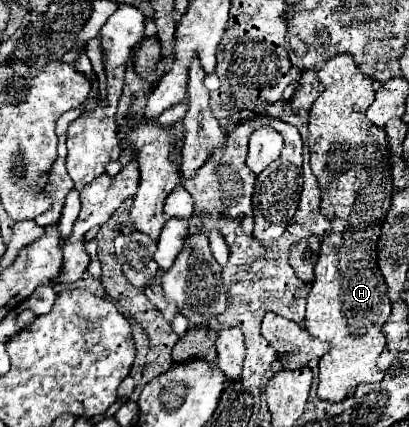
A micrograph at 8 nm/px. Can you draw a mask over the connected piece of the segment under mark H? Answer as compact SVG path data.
M338 54L328 60L322 70L318 70L318 80L324 84L324 92L316 98L308 116L308 146L310 146L310 168L316 174L320 196L322 196L322 214L332 222L332 230L322 238L320 256L314 266L316 278L312 290L308 294L308 310L306 310L306 330L330 344L330 350L320 358L320 382L318 396L326 402L342 402L352 396L362 382L380 382L384 378L376 360L386 348L386 338L382 334L382 326L386 324L392 302L388 296L388 288L384 284L384 276L380 268L376 268L376 242L380 238L380 226L384 224L386 212L392 200L392 176L388 174L388 140L386 130L376 128L376 124L368 122L366 108L374 102L376 90L374 80L360 72L354 58L350 54Z

